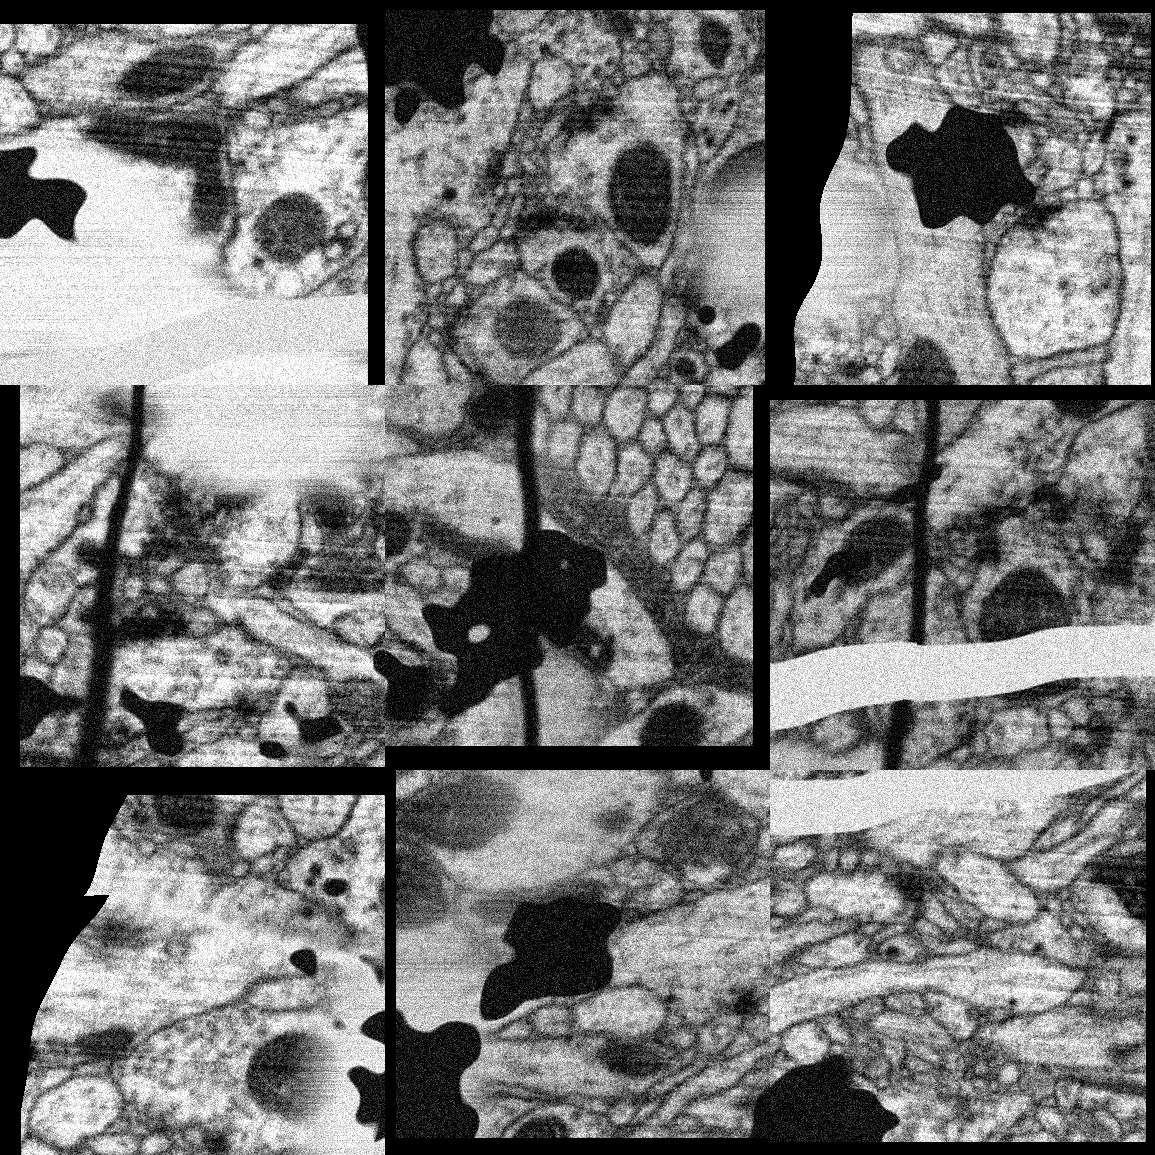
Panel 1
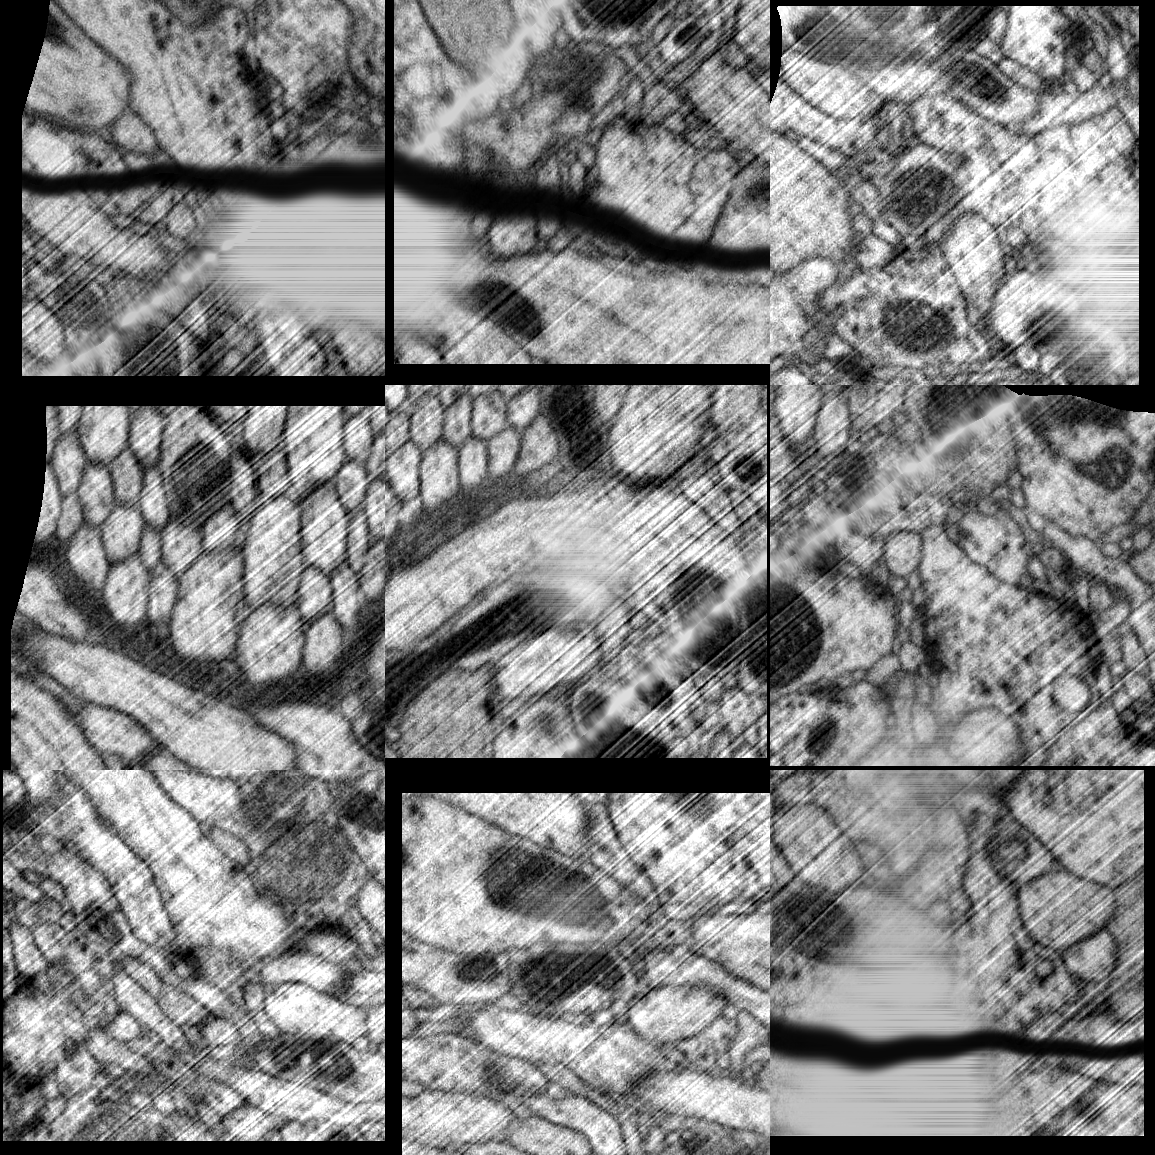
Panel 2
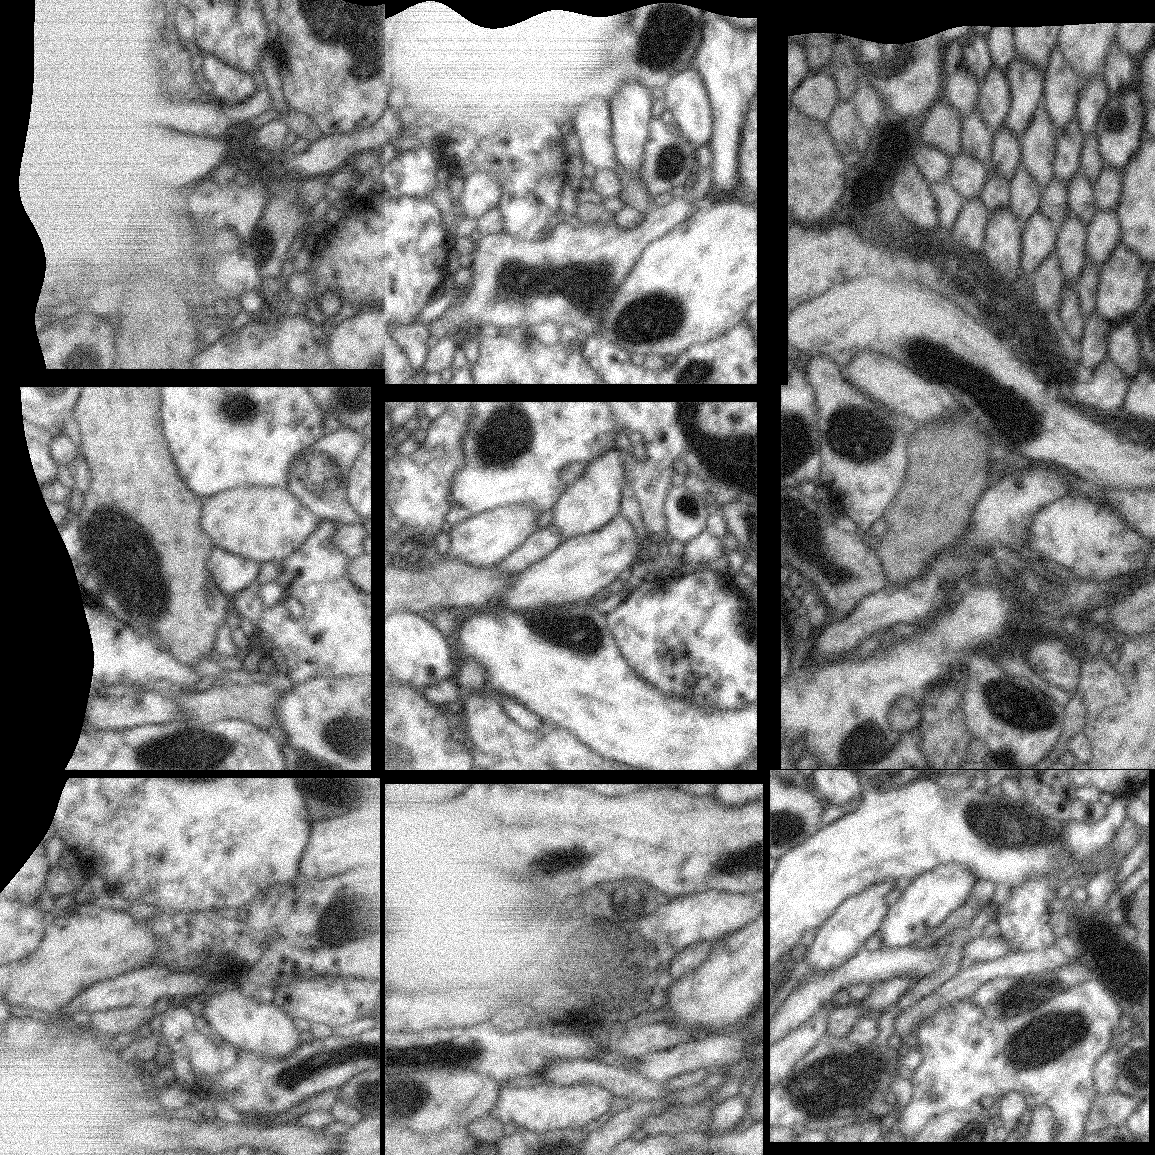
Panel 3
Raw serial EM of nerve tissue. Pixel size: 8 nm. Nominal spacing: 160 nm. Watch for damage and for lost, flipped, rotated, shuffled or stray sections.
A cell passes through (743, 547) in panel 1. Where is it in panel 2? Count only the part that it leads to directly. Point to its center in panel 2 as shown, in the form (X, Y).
(274, 564)

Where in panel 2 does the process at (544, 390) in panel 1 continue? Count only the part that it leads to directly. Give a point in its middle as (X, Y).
(490, 416)

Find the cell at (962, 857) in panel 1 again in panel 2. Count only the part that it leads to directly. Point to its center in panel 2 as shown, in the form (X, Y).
(665, 1014)

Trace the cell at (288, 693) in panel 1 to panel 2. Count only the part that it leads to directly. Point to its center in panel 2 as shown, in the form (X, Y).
(972, 248)

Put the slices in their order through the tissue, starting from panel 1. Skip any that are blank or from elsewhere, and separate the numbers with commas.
1, 2, 3

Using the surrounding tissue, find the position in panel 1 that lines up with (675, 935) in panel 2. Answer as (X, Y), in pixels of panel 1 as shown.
(1032, 835)

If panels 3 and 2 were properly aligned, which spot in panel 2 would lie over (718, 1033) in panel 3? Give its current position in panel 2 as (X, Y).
(178, 917)

